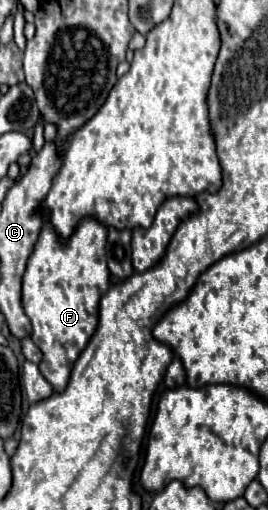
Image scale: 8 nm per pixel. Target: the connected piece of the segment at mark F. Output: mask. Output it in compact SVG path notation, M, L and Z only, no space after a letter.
M93 218L83 220L77 226L77 230L73 232L73 236L69 238L67 244L61 244L57 240L53 228L49 224L45 224L41 234L39 234L39 240L35 244L35 250L29 256L27 270L25 270L25 276L23 276L23 308L25 308L25 314L31 320L31 328L33 328L31 340L43 352L43 358L39 362L39 370L41 370L43 378L53 386L55 392L65 390L65 386L69 382L71 368L73 368L77 356L83 352L83 348L87 346L89 338L95 332L97 318L99 318L99 300L109 290L106 245L107 228Z

